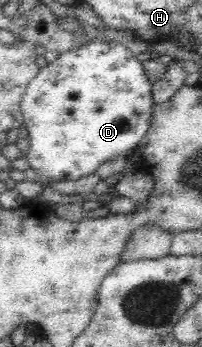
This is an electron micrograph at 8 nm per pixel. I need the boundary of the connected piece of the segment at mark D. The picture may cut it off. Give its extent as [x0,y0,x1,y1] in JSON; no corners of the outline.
[20,34,154,181]

